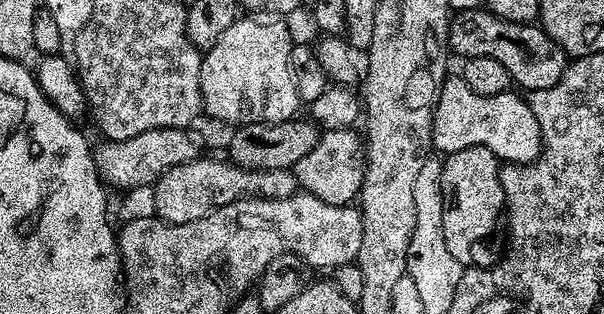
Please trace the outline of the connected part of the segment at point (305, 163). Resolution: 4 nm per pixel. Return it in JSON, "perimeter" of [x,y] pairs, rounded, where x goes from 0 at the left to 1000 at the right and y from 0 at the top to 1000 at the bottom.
{"perimeter":[[[545,408],[531,430],[513,490],[493,503],[487,557],[505,611],[533,631],[553,656],[581,653],[594,627],[606,545],[606,459],[583,408]]]}

